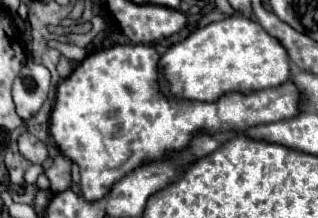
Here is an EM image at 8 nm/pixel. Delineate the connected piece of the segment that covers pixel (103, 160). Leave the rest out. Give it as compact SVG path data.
M114 45L110 49L102 49L88 55L72 71L72 75L58 85L56 103L50 115L50 133L56 139L60 151L64 151L72 161L80 165L80 187L82 195L88 201L102 199L108 193L108 187L112 187L112 183L116 183L128 171L144 165L146 161L162 159L170 151L180 151L188 147L190 139L198 131L244 131L252 125L274 123L296 115L296 103L300 103L300 95L296 95L296 87L292 87L292 81L274 89L256 91L252 95L228 93L214 103L166 99L158 91L158 59L160 55L150 45Z

